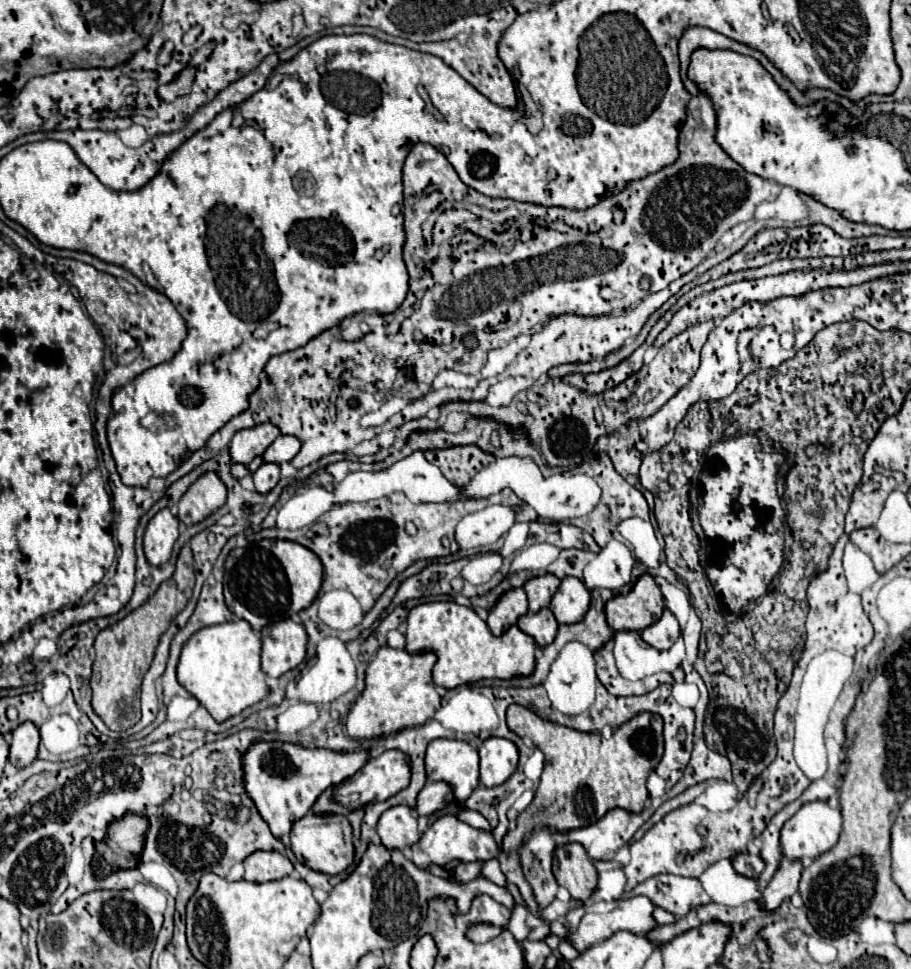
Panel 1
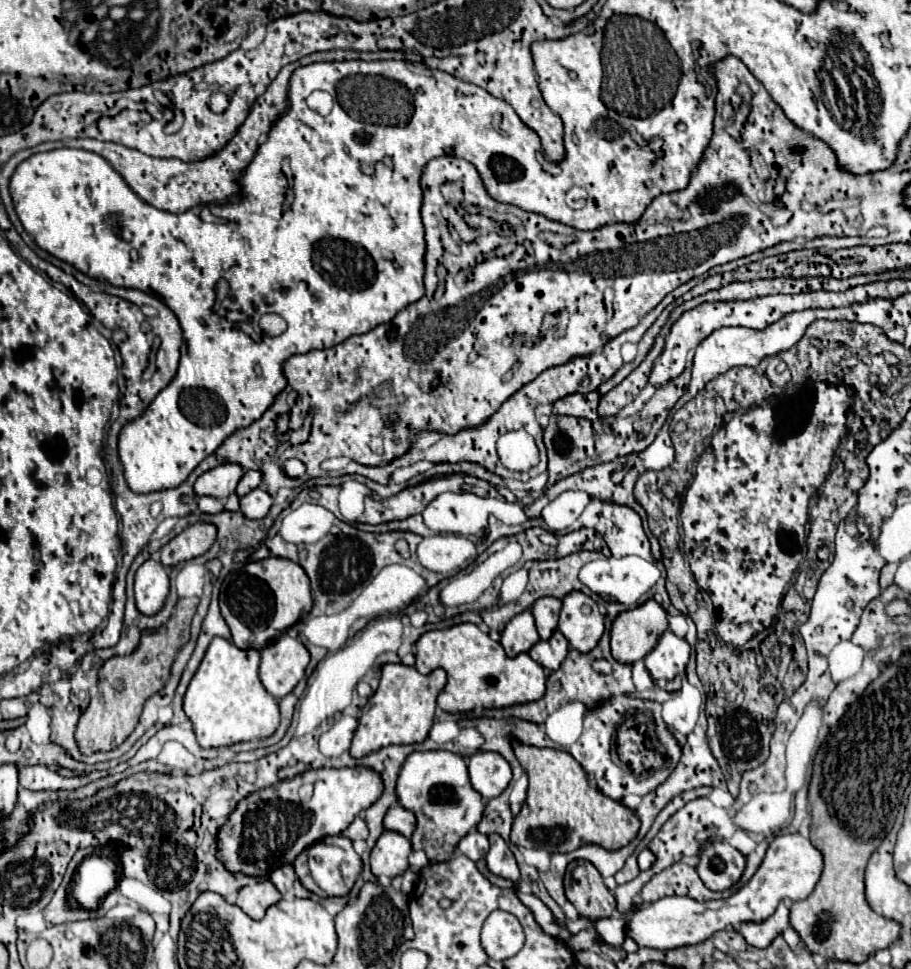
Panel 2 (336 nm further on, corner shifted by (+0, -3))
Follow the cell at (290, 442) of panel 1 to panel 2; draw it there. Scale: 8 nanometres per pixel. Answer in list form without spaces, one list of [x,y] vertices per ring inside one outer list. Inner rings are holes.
[[[245,471],[243,479],[237,485],[237,495],[243,497],[245,493],[249,493],[251,489],[255,489],[259,485],[261,485],[261,473],[259,471]]]

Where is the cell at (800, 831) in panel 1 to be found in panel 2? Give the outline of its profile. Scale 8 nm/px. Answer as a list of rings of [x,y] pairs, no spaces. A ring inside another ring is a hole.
[[[799,833],[777,835],[771,841],[757,873],[745,887],[741,887],[729,899],[699,903],[689,897],[665,897],[625,913],[627,917],[625,933],[639,947],[675,949],[683,945],[695,945],[709,939],[715,931],[725,929],[727,925],[737,925],[741,921],[765,921],[769,915],[773,915],[781,899],[799,901],[809,897],[821,877],[821,871],[823,871],[823,855],[817,847],[813,847],[809,839],[805,839]]]

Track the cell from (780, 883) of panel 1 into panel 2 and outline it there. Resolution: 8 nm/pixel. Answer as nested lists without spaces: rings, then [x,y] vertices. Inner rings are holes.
[[[785,901],[779,903],[777,911],[761,921],[761,923],[741,923],[739,925],[739,933],[745,937],[745,941],[753,947],[767,947],[775,935],[779,935],[785,927],[789,927],[789,907],[785,905]]]

